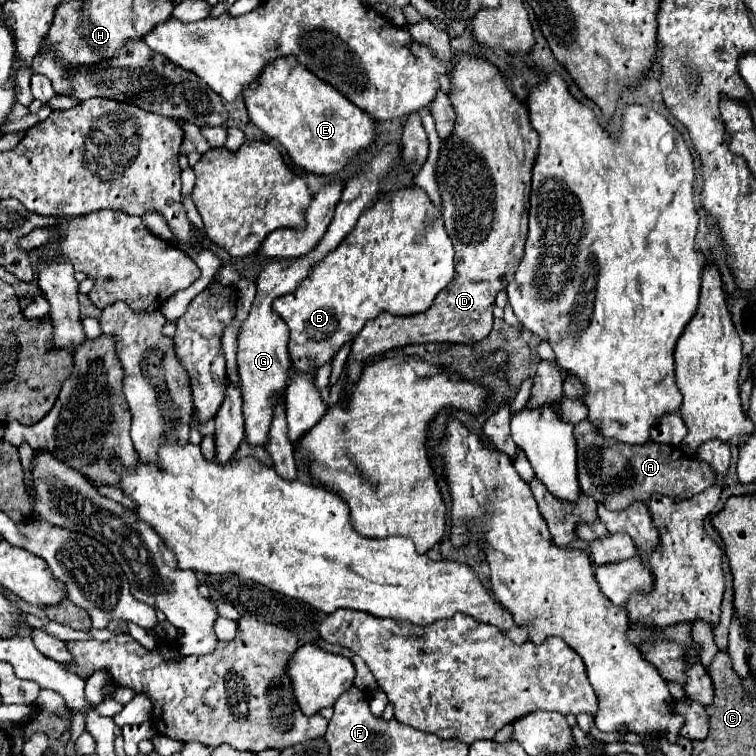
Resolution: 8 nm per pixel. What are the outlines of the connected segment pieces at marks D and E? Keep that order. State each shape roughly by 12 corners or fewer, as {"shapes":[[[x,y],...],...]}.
{"shapes":[[[460,54],[436,178],[456,276],[366,322],[348,384],[408,344],[474,344],[524,254],[538,134]],[[298,66],[246,90],[250,120],[310,174],[336,174],[376,122]]]}

